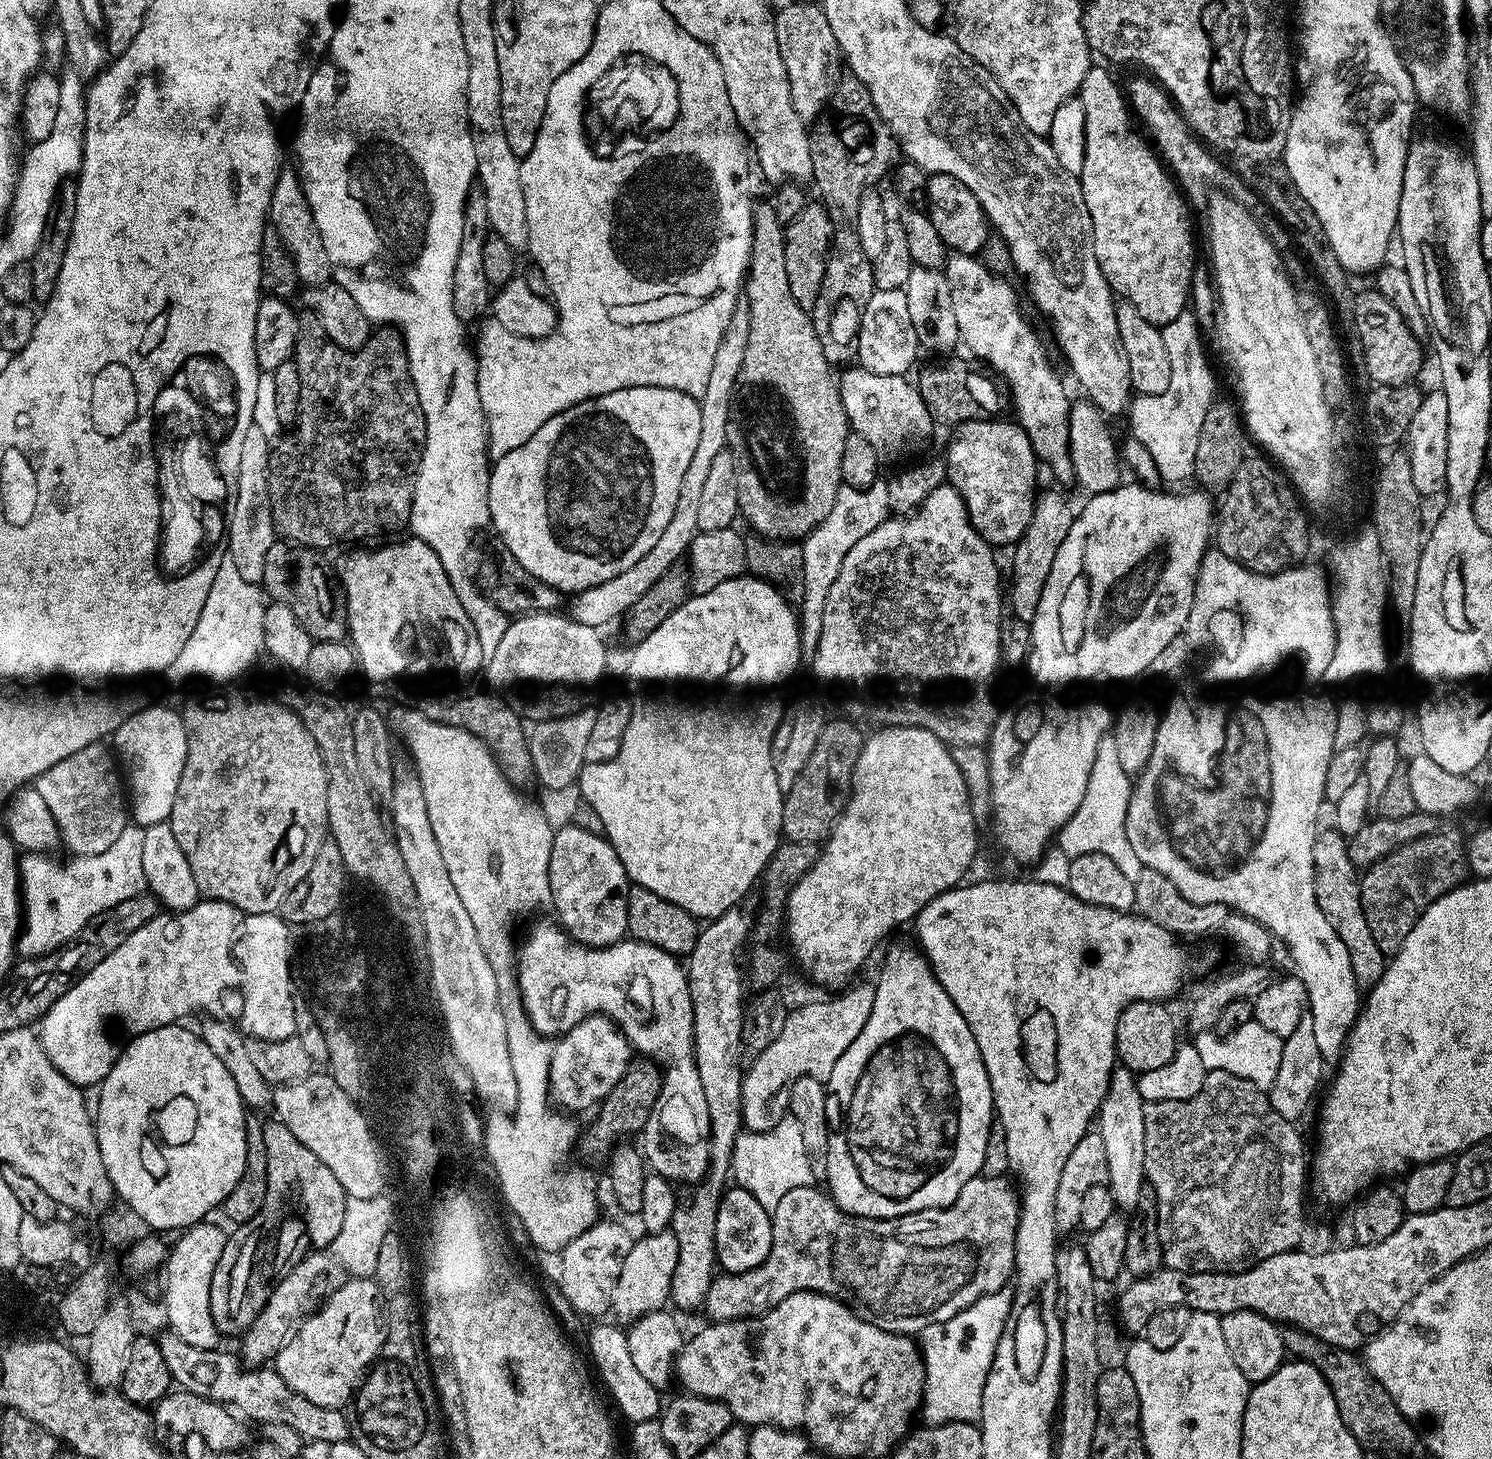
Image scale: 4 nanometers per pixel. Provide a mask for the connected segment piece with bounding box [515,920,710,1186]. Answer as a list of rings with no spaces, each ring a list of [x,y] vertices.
[[[540,920],[529,930],[524,945],[519,945],[515,973],[524,1015],[537,1034],[545,1038],[559,1038],[589,1014],[607,1016],[641,1057],[655,1061],[663,1069],[661,1092],[642,1133],[642,1156],[645,1156],[643,1159],[647,1167],[655,1175],[664,1176],[677,1185],[692,1186],[703,1180],[708,1172],[710,1118],[706,1094],[702,1094],[702,1078],[698,1078],[696,1059],[692,1057],[692,1003],[687,974],[681,965],[679,968],[676,964],[679,964],[677,957],[669,952],[631,938],[608,948],[585,948],[576,943],[559,923],[547,924]]]

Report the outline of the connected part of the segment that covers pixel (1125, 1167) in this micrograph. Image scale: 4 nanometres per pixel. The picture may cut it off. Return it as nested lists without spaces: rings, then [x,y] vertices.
[[[1128,1068],[1113,1069],[1106,1098],[1097,1112],[1096,1130],[1105,1143],[1108,1186],[1117,1207],[1135,1211],[1141,1190],[1146,1187],[1145,1172],[1145,1101],[1137,1088],[1137,1077]]]

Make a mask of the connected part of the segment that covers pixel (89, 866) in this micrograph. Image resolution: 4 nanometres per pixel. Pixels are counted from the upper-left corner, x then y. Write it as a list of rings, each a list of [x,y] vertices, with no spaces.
[[[129,826],[118,834],[114,846],[97,856],[77,856],[69,864],[60,865],[51,855],[24,854],[19,857],[20,890],[22,893],[22,931],[18,937],[18,952],[21,957],[47,956],[72,943],[72,939],[98,914],[141,895],[145,891],[142,870],[142,842],[144,828]]]

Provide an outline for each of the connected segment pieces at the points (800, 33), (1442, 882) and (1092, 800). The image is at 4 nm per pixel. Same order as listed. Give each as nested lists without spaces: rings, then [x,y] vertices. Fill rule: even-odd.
[[[819,3],[788,4],[781,12],[779,9],[775,17],[778,50],[782,50],[782,66],[786,66],[794,110],[804,123],[813,123],[840,84],[842,53],[834,38],[834,30],[830,30],[830,22],[826,22],[826,14]]]
[[[1430,830],[1401,848],[1395,848],[1359,877],[1362,914],[1385,958],[1396,955],[1406,934],[1410,934],[1418,918],[1428,909],[1429,902],[1465,883],[1469,875],[1465,845],[1465,837],[1456,832]]]
[[[1113,743],[1101,746],[1096,751],[1094,766],[1090,770],[1089,784],[1092,788],[1086,786],[1082,804],[1092,804],[1092,816],[1088,816],[1088,812],[1084,812],[1084,808],[1078,806],[1070,822],[1066,822],[1066,826],[1060,828],[1058,846],[1068,857],[1080,856],[1080,848],[1104,848],[1104,854],[1110,858],[1110,862],[1114,862],[1114,866],[1118,866],[1118,870],[1122,870],[1126,878],[1136,881],[1145,866],[1142,862],[1138,862],[1138,856],[1134,854],[1130,840],[1126,838],[1124,817],[1124,812],[1130,810],[1130,798],[1133,790],[1136,789],[1136,784],[1130,779],[1130,773],[1119,763],[1119,753]],[[1113,797],[1116,798],[1116,804],[1112,804]],[[1096,804],[1100,804],[1100,816],[1096,816]]]

